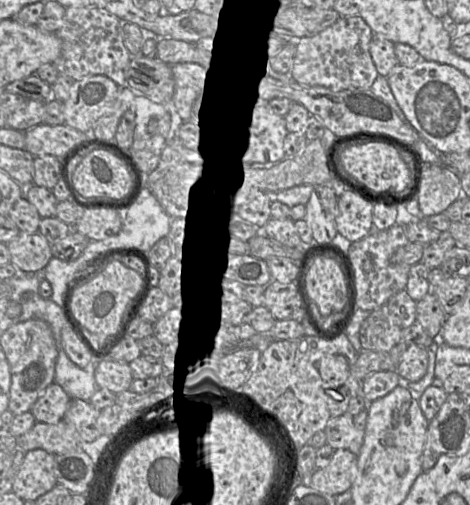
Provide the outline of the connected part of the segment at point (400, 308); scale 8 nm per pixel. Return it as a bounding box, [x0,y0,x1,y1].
[360,289,417,353]

